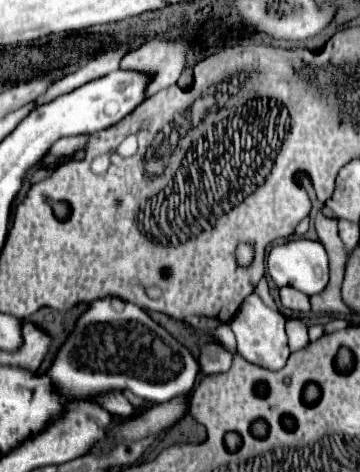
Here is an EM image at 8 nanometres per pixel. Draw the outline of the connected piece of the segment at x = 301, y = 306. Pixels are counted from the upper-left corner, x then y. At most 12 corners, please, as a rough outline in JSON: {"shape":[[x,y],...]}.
{"shape":[[292,287],[280,289],[286,309],[308,313],[308,297]]}

